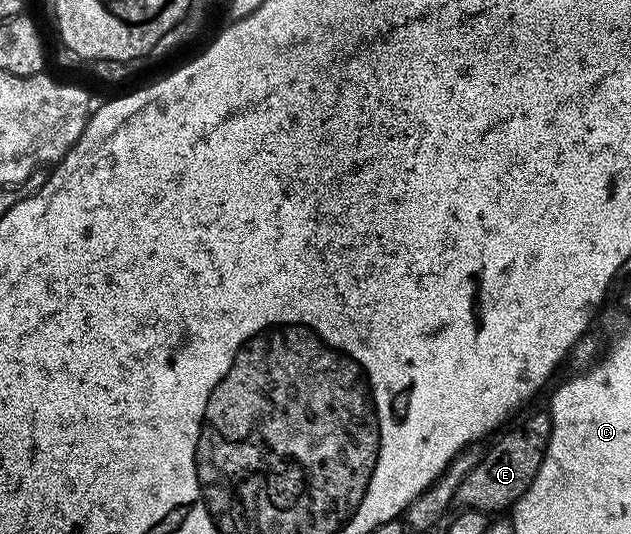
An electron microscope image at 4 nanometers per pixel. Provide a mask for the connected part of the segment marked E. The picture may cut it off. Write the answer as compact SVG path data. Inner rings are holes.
M541 412L534 418L526 420L522 426L514 430L506 429L501 439L489 450L486 458L482 457L475 468L459 484L453 497L458 507L466 510L478 510L490 516L497 516L500 510L512 511L517 501L531 488L535 476L539 472L539 464L543 464L545 449L549 443L551 424L548 413ZM505 434L505 435L504 435Z

